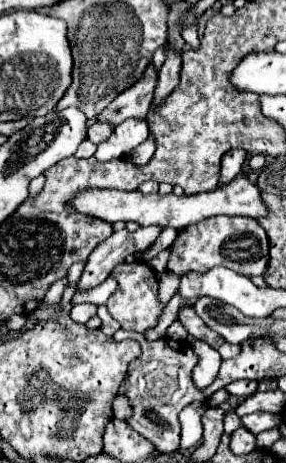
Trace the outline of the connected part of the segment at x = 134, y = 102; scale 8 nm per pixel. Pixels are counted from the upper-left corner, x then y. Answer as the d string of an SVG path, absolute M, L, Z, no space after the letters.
M150 64L146 68L144 76L134 86L124 90L114 102L110 102L110 106L106 106L96 116L96 122L106 122L110 126L118 126L126 118L144 120L148 114L148 108L152 104L150 90L154 90L154 82L156 82L156 68L154 68L154 64Z

